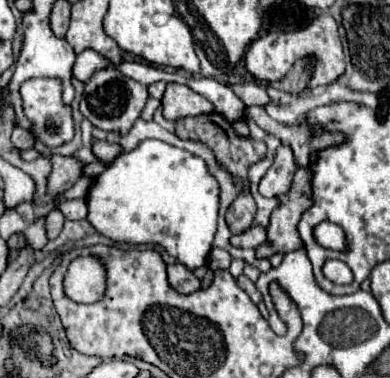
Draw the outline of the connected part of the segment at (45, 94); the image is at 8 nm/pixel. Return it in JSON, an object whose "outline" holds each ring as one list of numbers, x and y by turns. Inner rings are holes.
{"outline":[[27,79,21,85,23,111,31,123,31,131,45,147,59,147,73,139,75,123,71,117,71,105,61,101,61,83,55,79],[37,119,57,119,59,135,37,135]]}

